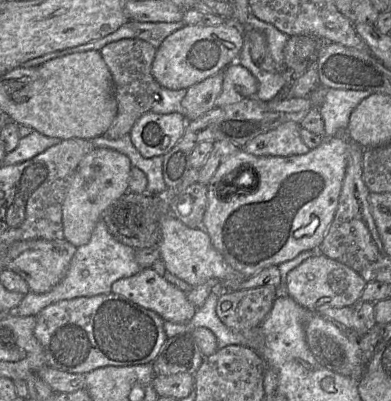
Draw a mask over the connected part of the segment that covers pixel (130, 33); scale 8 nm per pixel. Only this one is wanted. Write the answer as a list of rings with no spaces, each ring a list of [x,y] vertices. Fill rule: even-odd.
[[[183,20],[170,23],[128,21],[112,34],[109,34],[101,39],[78,45],[76,47],[47,53],[45,55],[24,62],[20,67],[36,67],[51,59],[73,53],[90,50],[100,51],[105,45],[121,39],[141,39],[150,43],[157,49],[166,37],[168,37],[173,32],[183,28],[185,25],[186,24]]]

